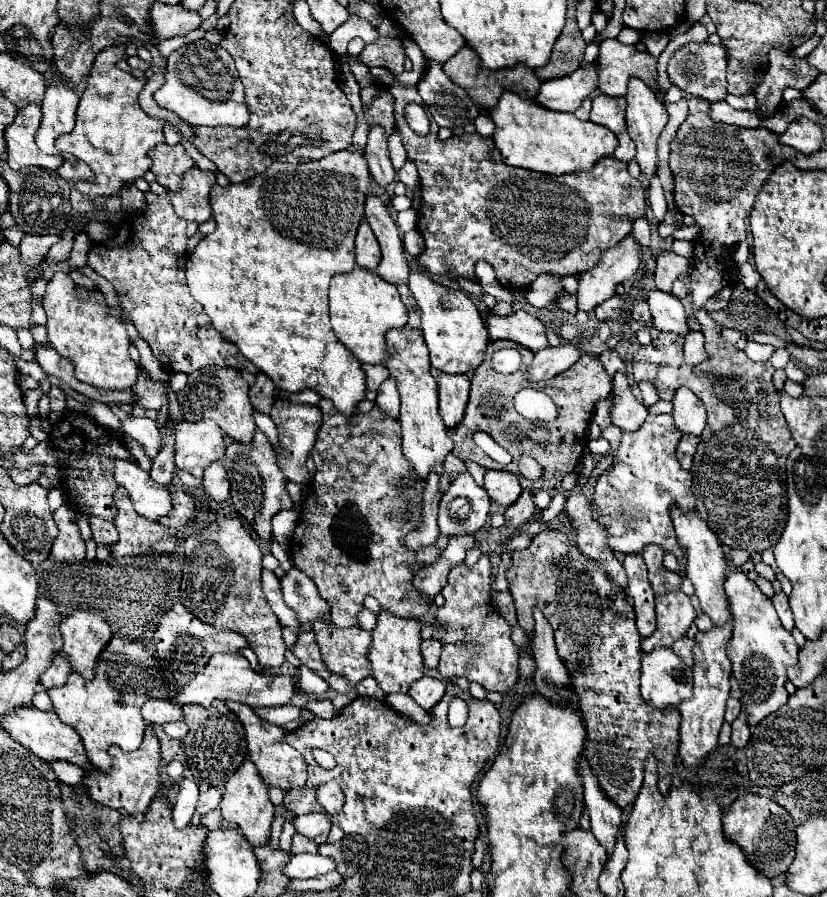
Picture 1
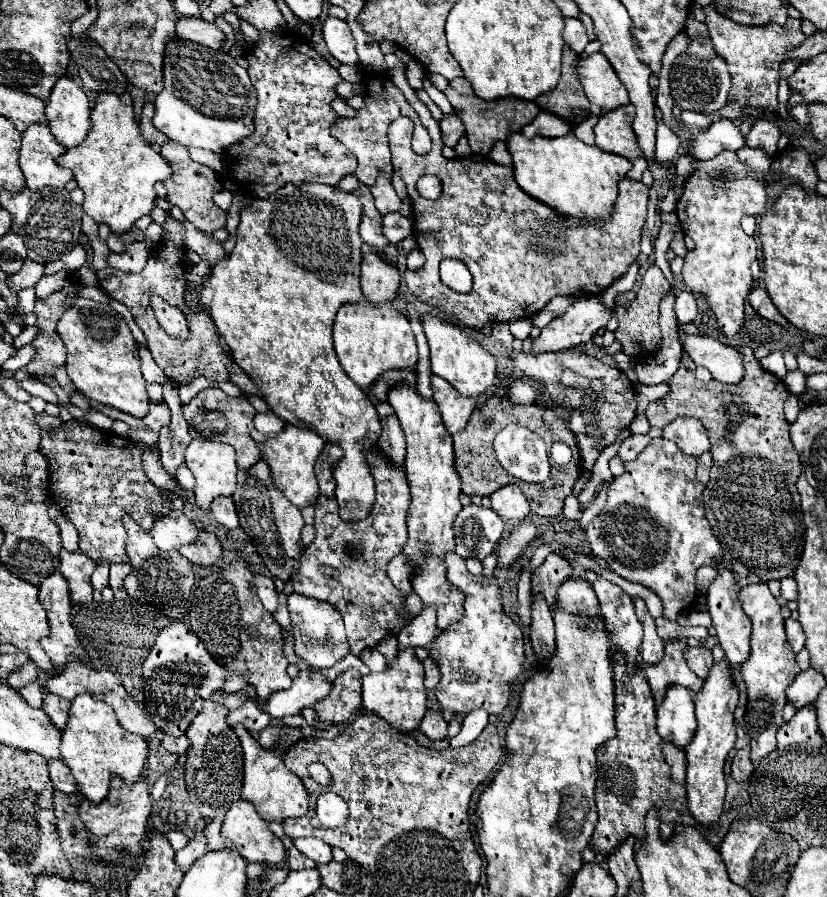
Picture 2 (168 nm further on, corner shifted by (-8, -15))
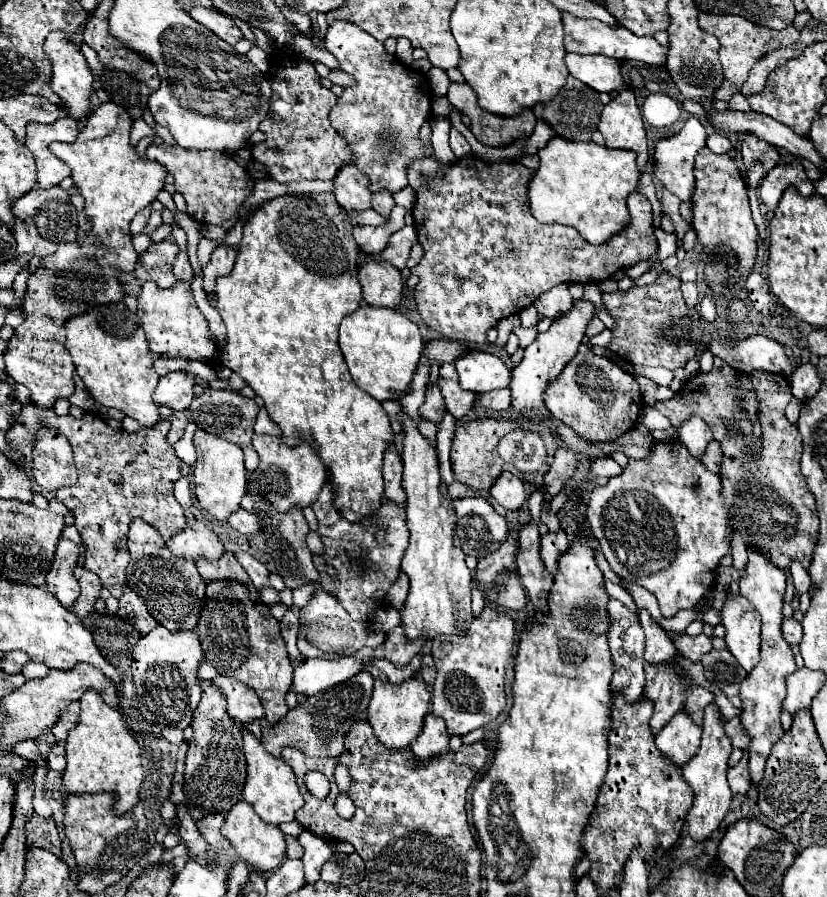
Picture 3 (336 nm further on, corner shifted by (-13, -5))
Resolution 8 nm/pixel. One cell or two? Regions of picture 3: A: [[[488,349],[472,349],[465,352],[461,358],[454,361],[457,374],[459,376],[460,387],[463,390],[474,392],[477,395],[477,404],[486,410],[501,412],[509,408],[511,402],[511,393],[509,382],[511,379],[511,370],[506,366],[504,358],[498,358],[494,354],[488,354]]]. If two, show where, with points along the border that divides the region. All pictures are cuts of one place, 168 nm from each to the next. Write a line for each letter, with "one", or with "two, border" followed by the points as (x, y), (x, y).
A: two, border (508, 387), (491, 389), (480, 392), (477, 395)

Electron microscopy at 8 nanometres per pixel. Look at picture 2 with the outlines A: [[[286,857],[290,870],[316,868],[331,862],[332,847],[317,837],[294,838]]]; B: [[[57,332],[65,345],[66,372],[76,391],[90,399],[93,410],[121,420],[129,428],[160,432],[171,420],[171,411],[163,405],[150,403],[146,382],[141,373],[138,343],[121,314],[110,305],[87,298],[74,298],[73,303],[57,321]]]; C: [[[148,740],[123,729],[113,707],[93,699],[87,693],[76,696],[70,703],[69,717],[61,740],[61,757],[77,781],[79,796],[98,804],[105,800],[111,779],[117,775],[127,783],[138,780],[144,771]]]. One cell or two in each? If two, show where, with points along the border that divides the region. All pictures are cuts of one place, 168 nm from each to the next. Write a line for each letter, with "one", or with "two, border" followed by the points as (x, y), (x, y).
A: two, border (293, 846), (305, 854), (317, 865)
B: two, border (90, 401), (95, 400), (137, 417), (144, 416), (150, 403)
C: one

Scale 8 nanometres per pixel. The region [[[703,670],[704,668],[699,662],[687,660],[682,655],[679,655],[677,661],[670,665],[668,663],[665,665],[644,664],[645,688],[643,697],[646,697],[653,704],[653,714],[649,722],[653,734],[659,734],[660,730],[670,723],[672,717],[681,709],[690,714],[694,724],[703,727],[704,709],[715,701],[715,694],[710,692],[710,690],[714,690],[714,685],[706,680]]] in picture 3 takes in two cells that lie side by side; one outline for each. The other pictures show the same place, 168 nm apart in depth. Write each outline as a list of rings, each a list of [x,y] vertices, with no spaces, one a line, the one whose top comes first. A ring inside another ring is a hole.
[[[679,655],[677,661],[672,662],[670,665],[668,663],[665,665],[644,664],[645,688],[643,697],[646,697],[653,704],[653,714],[649,722],[653,734],[659,734],[660,730],[670,723],[672,717],[683,709],[689,685],[699,685],[703,688],[714,690],[714,685],[711,685],[706,680],[703,670],[704,668],[699,662],[695,663],[687,660],[682,655]]]
[[[689,685],[683,709],[698,727],[703,727],[704,709],[714,703],[715,694],[699,685]]]

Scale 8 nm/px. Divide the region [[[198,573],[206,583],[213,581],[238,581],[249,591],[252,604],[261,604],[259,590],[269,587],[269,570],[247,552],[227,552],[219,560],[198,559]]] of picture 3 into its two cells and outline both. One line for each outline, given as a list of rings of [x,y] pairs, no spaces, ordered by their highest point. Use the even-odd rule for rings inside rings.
[[[225,551],[219,560],[198,559],[195,562],[198,573],[206,583],[213,581],[238,581],[249,591],[252,604],[261,604],[259,590],[251,585],[248,573],[234,558],[234,553]]]
[[[233,552],[234,558],[242,566],[242,569],[248,573],[251,585],[260,590],[263,587],[269,587],[268,577],[269,570],[266,565],[260,563],[254,556],[247,552]]]

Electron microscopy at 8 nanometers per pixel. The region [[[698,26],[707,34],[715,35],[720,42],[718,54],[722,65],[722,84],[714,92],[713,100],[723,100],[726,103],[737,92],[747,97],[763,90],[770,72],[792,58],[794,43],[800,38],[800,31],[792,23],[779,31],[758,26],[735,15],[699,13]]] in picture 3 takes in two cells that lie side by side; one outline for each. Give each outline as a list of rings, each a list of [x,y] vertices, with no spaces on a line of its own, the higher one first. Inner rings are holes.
[[[699,13],[698,26],[707,34],[715,35],[720,42],[718,51],[720,64],[722,65],[722,84],[714,92],[713,100],[723,100],[728,103],[732,95],[739,92],[746,80],[752,67],[765,57],[765,54],[778,50],[778,48],[794,45],[800,38],[800,31],[794,24],[789,24],[784,30],[772,30],[764,26],[758,26],[749,22],[742,16],[735,15],[715,15]]]
[[[790,45],[765,54],[765,57],[760,58],[752,67],[748,80],[744,82],[739,93],[747,97],[763,90],[770,72],[777,68],[777,66],[788,62],[788,59],[792,58],[794,49],[794,45]]]

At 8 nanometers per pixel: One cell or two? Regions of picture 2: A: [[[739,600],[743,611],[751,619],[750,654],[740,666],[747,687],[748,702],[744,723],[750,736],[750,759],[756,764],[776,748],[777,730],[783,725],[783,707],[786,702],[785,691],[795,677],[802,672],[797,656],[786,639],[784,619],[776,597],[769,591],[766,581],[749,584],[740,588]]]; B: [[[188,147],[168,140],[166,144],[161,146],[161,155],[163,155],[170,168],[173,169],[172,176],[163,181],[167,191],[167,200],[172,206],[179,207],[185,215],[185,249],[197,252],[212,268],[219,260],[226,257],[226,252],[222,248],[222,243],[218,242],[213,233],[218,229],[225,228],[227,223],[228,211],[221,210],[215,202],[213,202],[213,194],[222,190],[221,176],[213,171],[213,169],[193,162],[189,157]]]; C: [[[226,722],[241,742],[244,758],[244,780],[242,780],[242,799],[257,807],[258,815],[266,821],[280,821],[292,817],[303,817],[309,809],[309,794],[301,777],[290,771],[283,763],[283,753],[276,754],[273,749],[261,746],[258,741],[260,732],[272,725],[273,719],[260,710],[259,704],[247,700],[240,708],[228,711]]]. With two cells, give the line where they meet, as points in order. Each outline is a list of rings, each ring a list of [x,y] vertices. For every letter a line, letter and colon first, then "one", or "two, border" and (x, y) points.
A: one
B: two, border (186, 220), (202, 231), (212, 233)
C: two, border (233, 727), (240, 723), (257, 739)

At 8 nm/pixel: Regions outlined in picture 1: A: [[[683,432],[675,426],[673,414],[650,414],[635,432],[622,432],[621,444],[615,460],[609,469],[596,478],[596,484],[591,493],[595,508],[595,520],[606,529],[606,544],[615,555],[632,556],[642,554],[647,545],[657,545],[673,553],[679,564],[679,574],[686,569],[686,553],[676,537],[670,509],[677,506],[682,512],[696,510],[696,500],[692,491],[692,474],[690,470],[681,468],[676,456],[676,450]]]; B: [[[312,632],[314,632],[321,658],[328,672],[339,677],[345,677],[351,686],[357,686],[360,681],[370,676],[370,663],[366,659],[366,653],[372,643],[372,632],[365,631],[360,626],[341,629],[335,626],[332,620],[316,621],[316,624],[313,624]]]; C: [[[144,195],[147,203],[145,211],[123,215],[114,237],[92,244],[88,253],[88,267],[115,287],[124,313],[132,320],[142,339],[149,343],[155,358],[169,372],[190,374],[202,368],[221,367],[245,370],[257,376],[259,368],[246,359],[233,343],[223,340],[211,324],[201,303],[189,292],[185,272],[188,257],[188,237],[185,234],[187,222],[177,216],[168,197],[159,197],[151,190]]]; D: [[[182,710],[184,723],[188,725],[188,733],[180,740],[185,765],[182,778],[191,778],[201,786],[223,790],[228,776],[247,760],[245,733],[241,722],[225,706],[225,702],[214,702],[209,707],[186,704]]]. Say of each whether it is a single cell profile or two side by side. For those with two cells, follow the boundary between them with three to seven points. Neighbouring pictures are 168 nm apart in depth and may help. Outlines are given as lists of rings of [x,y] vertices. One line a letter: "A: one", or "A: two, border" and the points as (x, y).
A: one
B: one
C: one
D: one

